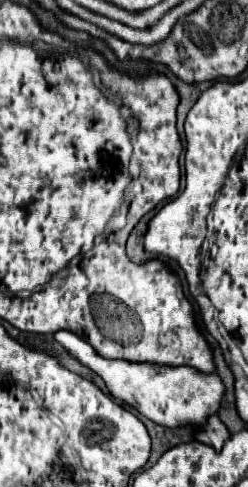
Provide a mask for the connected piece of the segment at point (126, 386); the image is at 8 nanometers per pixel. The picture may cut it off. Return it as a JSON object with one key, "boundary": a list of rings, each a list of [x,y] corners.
{"boundary":[[[60,330],[54,338],[84,366],[94,370],[108,386],[110,394],[130,406],[134,406],[142,416],[168,428],[182,424],[204,424],[210,414],[216,414],[224,394],[224,384],[216,374],[206,374],[190,366],[162,366],[148,362],[128,362],[128,360],[108,360],[94,354],[88,342],[82,342],[78,334],[70,330]]]}

